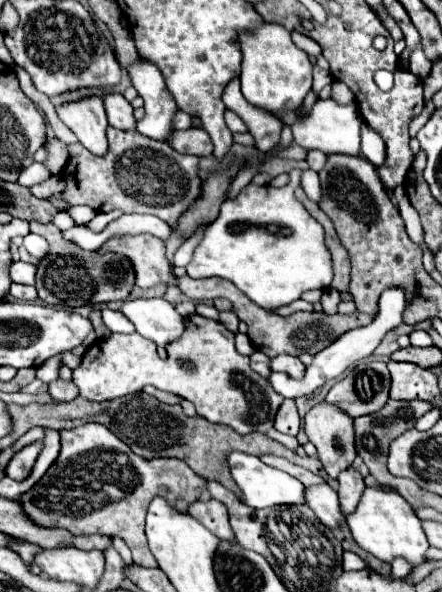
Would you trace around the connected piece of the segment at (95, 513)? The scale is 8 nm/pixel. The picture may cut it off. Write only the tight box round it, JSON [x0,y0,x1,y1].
[21,423,205,567]

